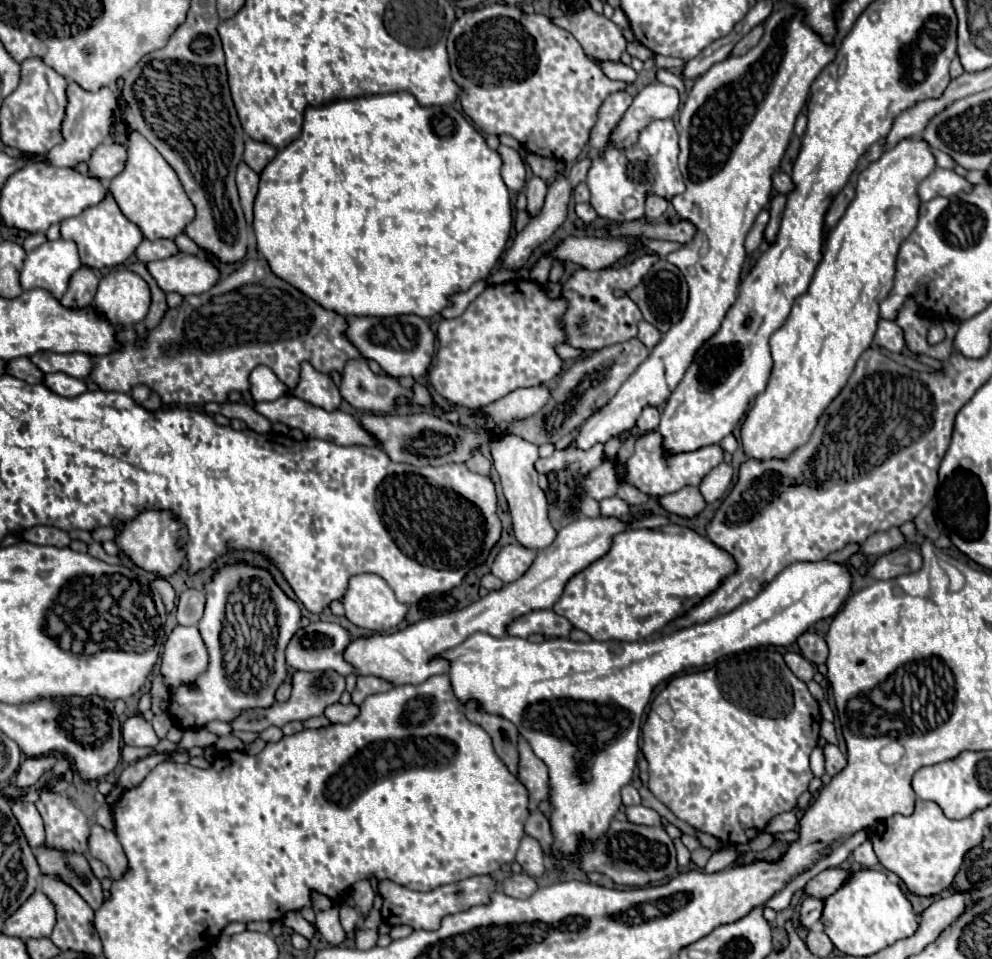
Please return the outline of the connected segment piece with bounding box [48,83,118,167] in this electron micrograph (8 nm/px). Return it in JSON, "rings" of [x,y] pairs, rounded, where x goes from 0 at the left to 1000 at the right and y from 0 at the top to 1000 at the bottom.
{"rings":[[[71,87],[69,89],[67,124],[63,128],[63,141],[65,141],[67,147],[63,151],[56,151],[48,160],[50,172],[56,172],[56,174],[73,174],[73,172],[77,172],[81,168],[89,168],[91,166],[91,160],[109,143],[113,120],[115,120],[117,114],[119,114],[117,99],[109,91],[103,91],[101,95],[93,97],[93,95],[83,93],[79,87]]]}

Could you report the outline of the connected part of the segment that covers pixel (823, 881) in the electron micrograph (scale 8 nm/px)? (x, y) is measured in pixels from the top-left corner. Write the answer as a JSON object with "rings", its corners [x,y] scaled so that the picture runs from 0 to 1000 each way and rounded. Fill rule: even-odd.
{"rings":[[[839,904],[839,906],[833,906],[829,908],[827,912],[823,912],[819,919],[815,919],[813,923],[813,929],[815,933],[819,935],[835,935],[839,931],[843,931],[857,914],[857,906],[851,906],[851,904]]]}

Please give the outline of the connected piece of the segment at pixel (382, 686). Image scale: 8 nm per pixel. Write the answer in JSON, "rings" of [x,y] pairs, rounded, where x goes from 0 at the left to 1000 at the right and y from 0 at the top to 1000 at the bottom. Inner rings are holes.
{"rings":[[[361,704],[361,714],[355,723],[355,733],[363,735],[369,727],[373,727],[377,723],[393,721],[395,716],[397,716],[397,712],[393,712],[389,708],[383,708],[383,706],[377,706],[377,704]]]}

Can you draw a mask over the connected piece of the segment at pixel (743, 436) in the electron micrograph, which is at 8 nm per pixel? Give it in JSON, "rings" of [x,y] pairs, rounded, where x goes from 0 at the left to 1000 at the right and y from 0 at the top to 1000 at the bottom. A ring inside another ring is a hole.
{"rings":[[[911,145],[867,180],[863,191],[863,205],[855,214],[845,235],[833,245],[833,262],[813,308],[806,308],[800,314],[792,337],[776,353],[780,374],[776,397],[772,406],[762,412],[746,443],[746,462],[754,479],[790,479],[796,477],[806,464],[813,464],[819,447],[823,447],[827,431],[831,431],[831,426],[839,420],[839,414],[843,414],[843,410],[847,410],[847,406],[851,404],[851,397],[855,397],[867,368],[871,368],[879,360],[887,333],[887,314],[891,314],[901,299],[907,253],[919,243],[925,230],[927,208],[923,195],[942,178],[942,174],[944,168],[940,155],[931,147]]]}

